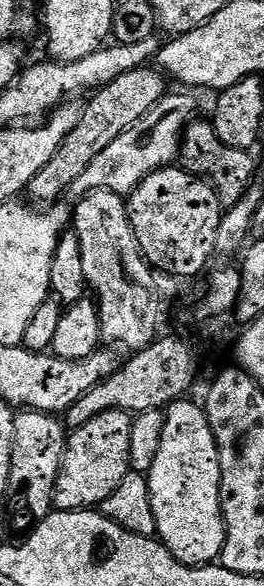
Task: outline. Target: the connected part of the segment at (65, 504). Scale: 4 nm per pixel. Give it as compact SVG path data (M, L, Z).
M105 412L69 437L54 502L59 512L81 512L105 505L132 472L130 447L134 420L129 412Z

